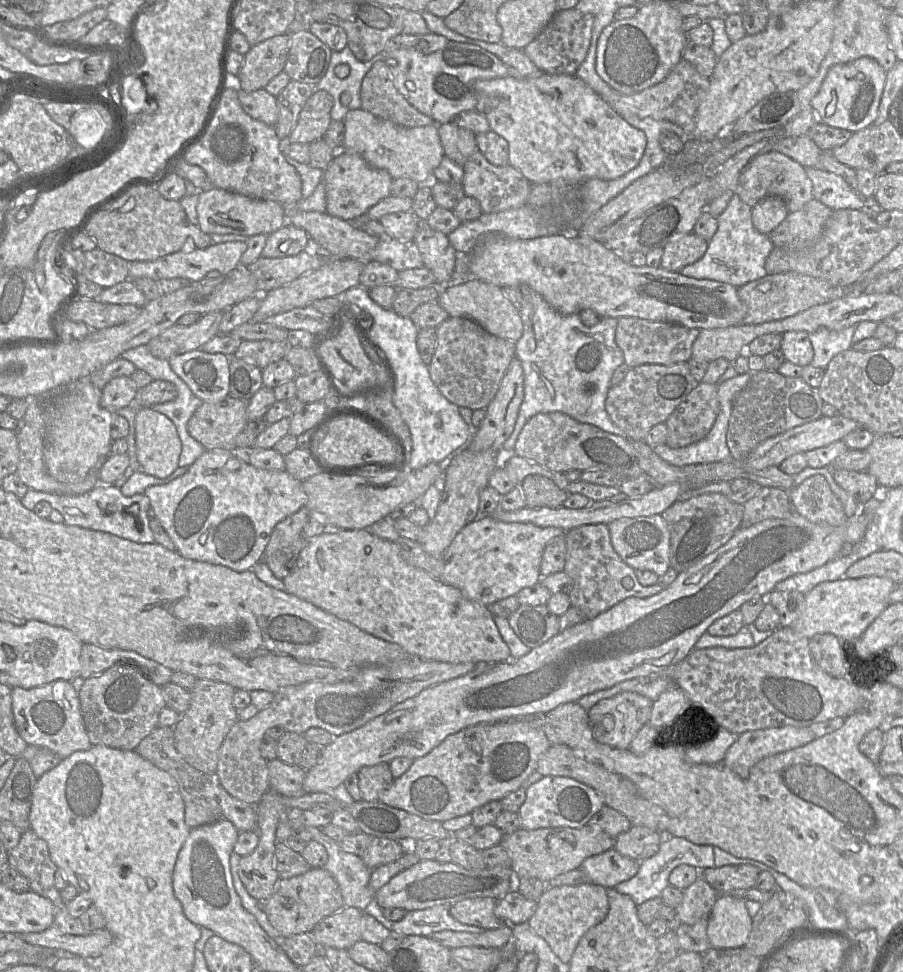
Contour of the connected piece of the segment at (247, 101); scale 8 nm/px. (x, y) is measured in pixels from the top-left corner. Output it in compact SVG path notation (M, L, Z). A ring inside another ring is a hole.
M263 89L253 92L238 90L238 98L243 110L252 118L267 125L275 126L278 121L276 97Z

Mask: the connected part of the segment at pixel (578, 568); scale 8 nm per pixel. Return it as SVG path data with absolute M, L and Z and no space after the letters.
M588 524L574 528L565 533L566 539L566 563L564 572L573 580L574 586L568 594L571 606L578 609L585 619L593 619L600 613L607 611L617 603L628 597L647 598L661 592L666 587L657 582L651 586L640 584L635 569L627 565L615 552L610 538L609 527L606 524Z

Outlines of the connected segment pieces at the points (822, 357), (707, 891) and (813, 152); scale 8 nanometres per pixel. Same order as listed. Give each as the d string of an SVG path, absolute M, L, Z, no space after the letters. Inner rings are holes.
M850 326L841 331L821 328L814 333L809 333L809 339L814 350L811 364L825 370L835 355L852 347L855 328L856 326Z
M700 876L693 884L683 890L683 899L675 907L682 924L692 925L704 917L708 917L718 893Z
M807 135L780 139L772 150L790 157L804 168L819 168L819 159L822 151Z

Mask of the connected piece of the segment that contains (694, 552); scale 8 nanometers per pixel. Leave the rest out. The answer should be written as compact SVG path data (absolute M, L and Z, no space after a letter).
M720 493L676 501L661 514L670 531L670 566L681 573L726 544L741 527L743 514L742 504Z

